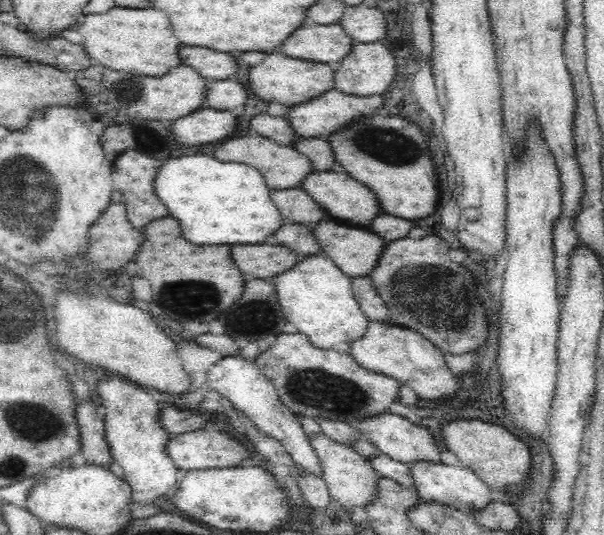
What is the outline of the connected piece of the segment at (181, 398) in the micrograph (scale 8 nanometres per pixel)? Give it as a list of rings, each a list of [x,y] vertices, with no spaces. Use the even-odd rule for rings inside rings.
[[[239,354],[222,357],[222,360],[211,366],[208,376],[209,380],[201,388],[195,388],[177,396],[161,392],[156,388],[143,387],[143,385],[138,385],[137,387],[145,389],[153,400],[158,401],[158,403],[162,402],[160,409],[167,407],[167,404],[169,406],[178,405],[179,407],[185,408],[198,407],[204,397],[211,390],[215,390],[221,397],[229,399],[234,408],[241,410],[245,416],[249,417],[259,431],[278,440],[285,447],[289,455],[291,455],[294,463],[300,465],[304,470],[319,475],[319,457],[315,457],[313,447],[307,443],[307,434],[303,431],[299,423],[297,423],[297,415],[293,414],[283,404],[283,401],[279,399],[273,383],[261,373],[261,370],[253,361],[245,360]]]

